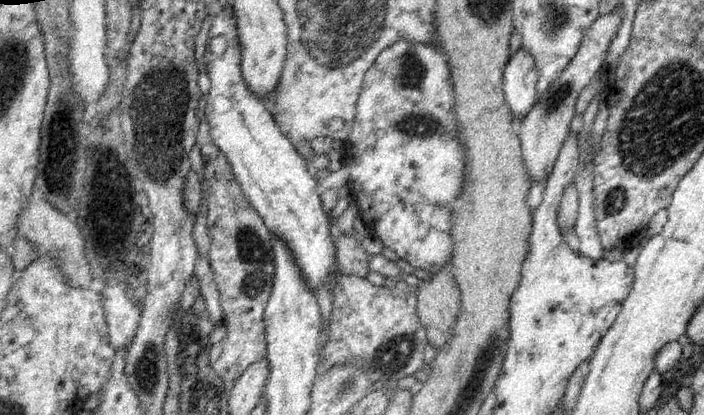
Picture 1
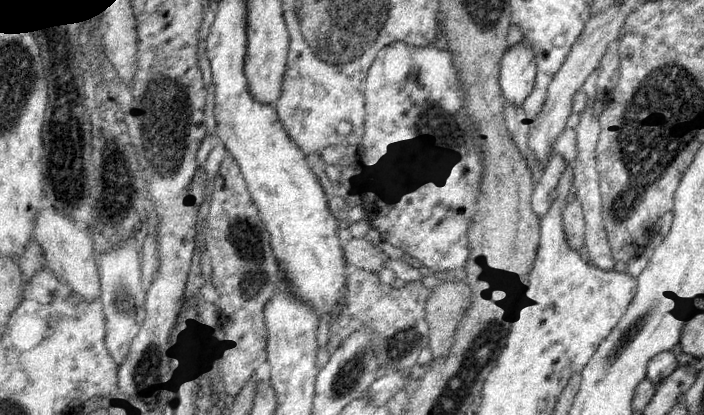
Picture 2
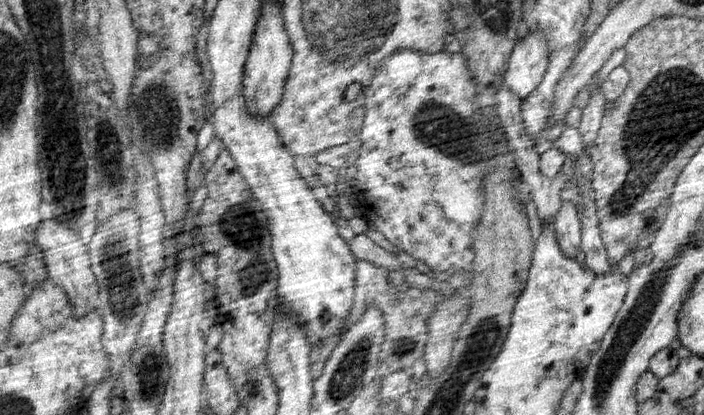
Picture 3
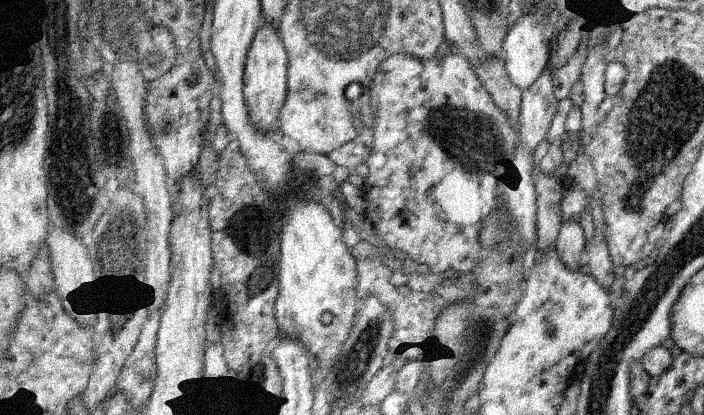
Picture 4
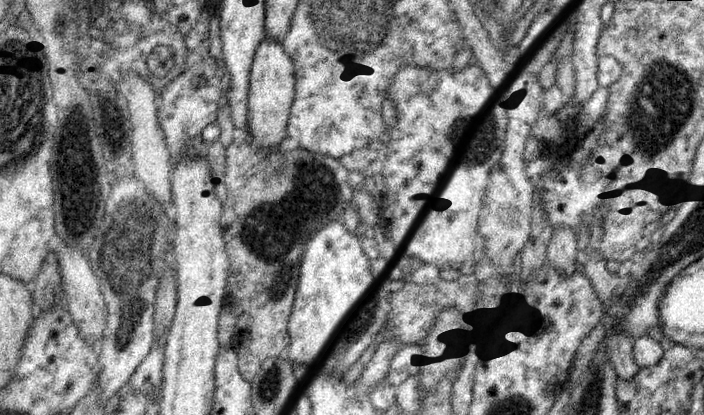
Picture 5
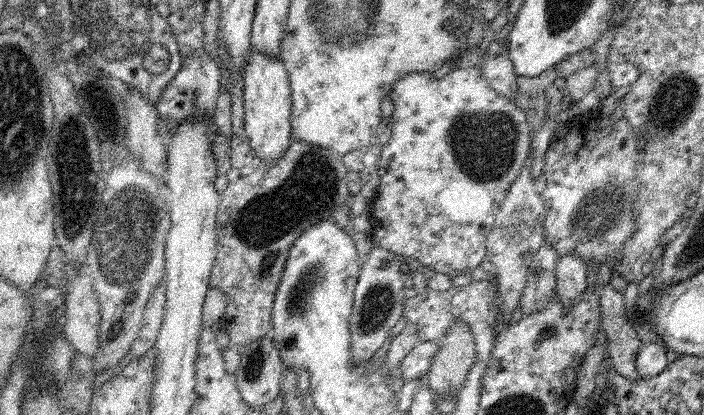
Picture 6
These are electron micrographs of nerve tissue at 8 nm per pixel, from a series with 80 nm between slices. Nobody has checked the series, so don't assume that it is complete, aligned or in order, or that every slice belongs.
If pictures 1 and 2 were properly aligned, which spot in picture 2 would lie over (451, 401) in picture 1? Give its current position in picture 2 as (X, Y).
(444, 393)

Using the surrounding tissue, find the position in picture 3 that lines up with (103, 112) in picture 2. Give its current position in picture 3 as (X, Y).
(95, 103)

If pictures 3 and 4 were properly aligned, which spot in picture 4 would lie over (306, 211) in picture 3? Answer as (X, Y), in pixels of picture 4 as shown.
(311, 216)

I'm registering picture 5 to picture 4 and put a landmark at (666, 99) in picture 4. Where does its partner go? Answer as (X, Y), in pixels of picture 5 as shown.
(658, 93)

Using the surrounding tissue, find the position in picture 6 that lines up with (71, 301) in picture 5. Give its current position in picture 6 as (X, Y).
(64, 298)

